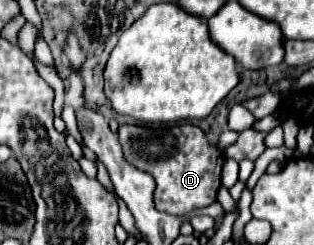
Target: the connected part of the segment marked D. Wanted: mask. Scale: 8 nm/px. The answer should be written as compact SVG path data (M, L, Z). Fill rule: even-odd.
M125 123L119 127L117 137L125 159L150 173L157 183L155 205L157 209L169 215L185 215L195 209L209 207L217 199L217 189L221 187L221 167L225 155L217 149L215 143L205 139L205 133L191 123L173 123L161 127L141 127Z

